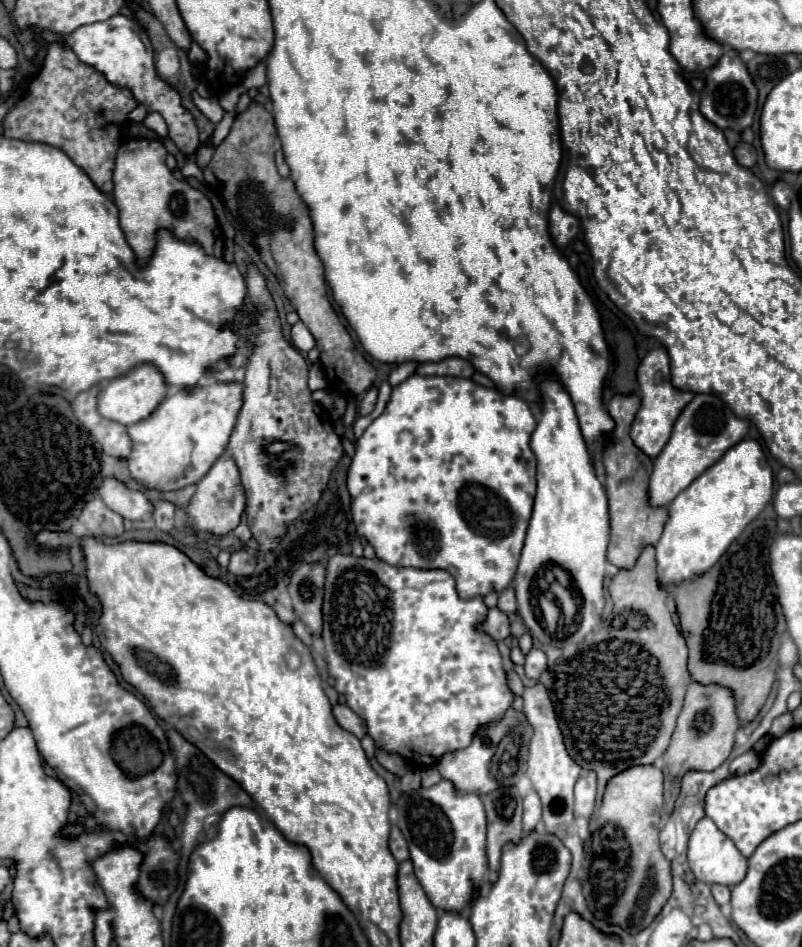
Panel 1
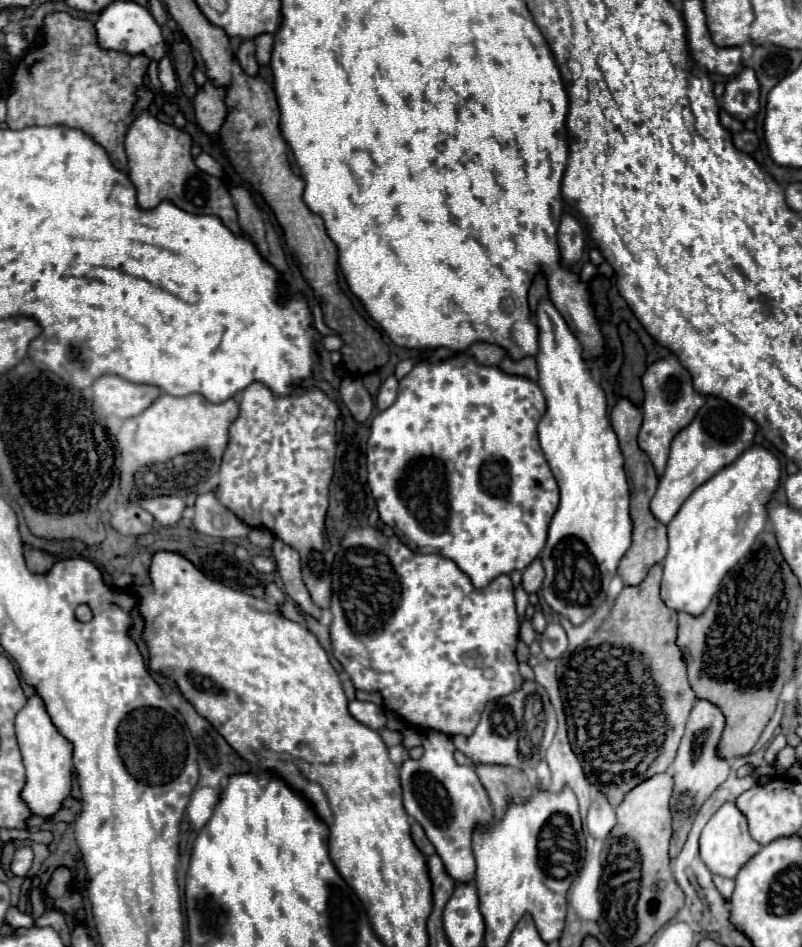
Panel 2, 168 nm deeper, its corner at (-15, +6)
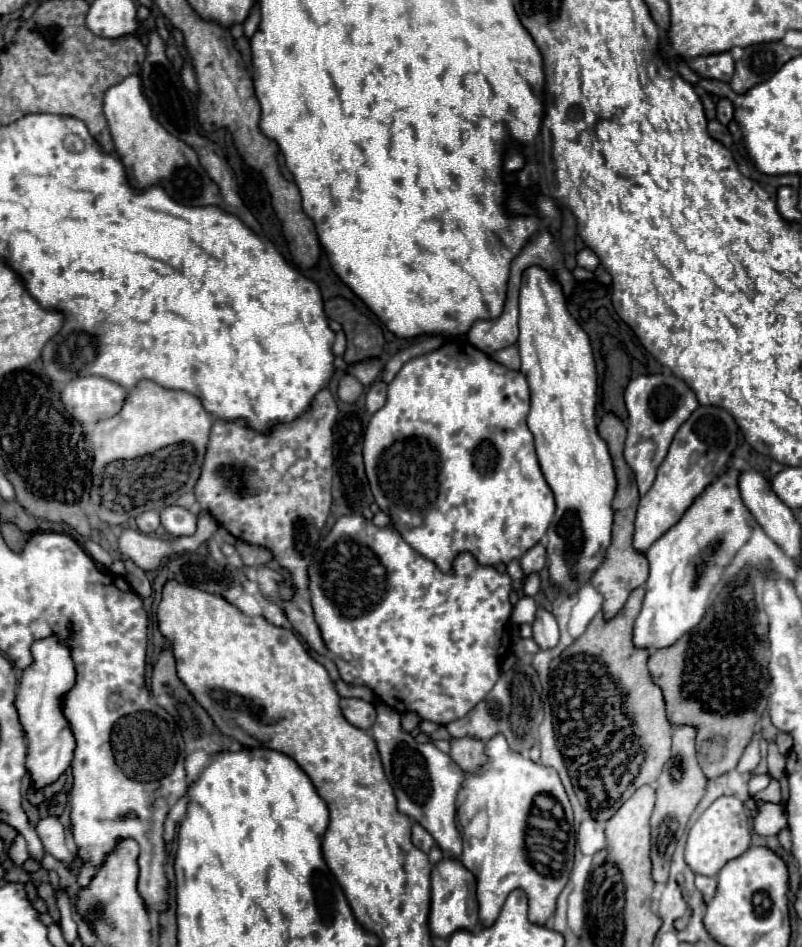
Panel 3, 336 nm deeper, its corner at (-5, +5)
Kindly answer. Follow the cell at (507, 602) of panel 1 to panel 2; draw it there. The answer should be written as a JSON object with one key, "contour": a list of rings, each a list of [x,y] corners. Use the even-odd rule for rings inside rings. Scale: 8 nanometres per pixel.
{"contour":[[[535,559],[525,571],[523,571],[523,589],[527,589],[527,593],[537,593],[539,587],[541,587],[541,581],[543,581],[543,567],[541,567],[541,561]]]}

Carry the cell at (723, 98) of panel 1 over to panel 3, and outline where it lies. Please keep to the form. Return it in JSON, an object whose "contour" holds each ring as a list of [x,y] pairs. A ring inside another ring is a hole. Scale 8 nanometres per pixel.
{"contour":[[[721,98],[719,104],[717,104],[717,120],[719,120],[723,126],[727,126],[727,124],[731,122],[731,118],[733,118],[733,104],[731,104],[731,100]]]}

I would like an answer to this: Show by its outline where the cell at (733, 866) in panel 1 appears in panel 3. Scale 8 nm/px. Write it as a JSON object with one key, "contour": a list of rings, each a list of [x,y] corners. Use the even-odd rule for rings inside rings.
{"contour":[[[721,796],[691,826],[685,844],[685,862],[695,874],[717,876],[723,864],[741,856],[749,848],[749,844],[751,844],[751,828],[747,822],[743,802],[735,796]]]}

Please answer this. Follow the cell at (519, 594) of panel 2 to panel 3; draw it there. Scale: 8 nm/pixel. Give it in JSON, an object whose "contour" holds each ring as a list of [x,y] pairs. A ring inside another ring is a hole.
{"contour":[[[519,560],[509,562],[509,564],[507,564],[507,572],[509,572],[511,580],[513,580],[513,586],[519,590],[519,588],[521,588],[521,578],[523,578],[523,570],[521,570],[521,566],[519,566]]]}

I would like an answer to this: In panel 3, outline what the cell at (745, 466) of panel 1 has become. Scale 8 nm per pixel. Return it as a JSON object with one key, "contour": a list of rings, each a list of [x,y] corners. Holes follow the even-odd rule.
{"contour":[[[731,468],[719,480],[709,484],[683,514],[683,518],[645,552],[649,560],[649,578],[645,582],[643,608],[633,628],[635,648],[669,648],[701,622],[711,590],[721,578],[721,572],[731,564],[739,548],[753,532],[749,526],[751,512],[745,508],[739,496],[737,478],[739,472]],[[717,542],[719,546],[711,550],[711,546]]]}

